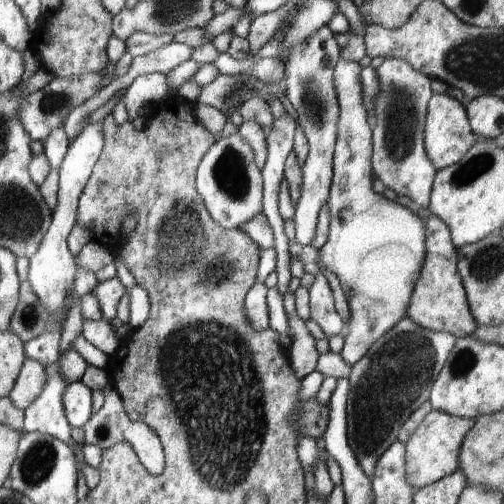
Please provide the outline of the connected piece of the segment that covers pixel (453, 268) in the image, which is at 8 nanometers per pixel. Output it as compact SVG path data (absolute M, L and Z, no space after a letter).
M428 214L426 226L426 261L415 284L407 316L430 331L452 334L457 339L471 336L479 326L469 308L466 290L458 270L459 252L451 242L448 226L440 218Z

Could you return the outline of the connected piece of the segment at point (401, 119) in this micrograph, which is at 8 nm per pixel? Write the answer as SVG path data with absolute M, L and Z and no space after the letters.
M386 57L376 73L381 92L376 98L375 108L370 111L371 171L386 187L412 199L423 212L427 212L437 174L424 145L427 107L433 94L431 79L421 71L414 70L405 59L393 57Z

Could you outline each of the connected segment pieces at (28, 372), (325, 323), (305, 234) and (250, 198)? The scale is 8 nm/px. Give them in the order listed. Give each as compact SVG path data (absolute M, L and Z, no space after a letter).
M29 359L10 396L18 409L28 411L45 392L48 380L47 367L38 360Z
M321 272L309 289L309 308L311 320L320 326L326 340L345 333L346 324L335 310L332 290Z
M324 26L322 29L318 30L317 34L314 34L313 38L310 38L305 44L292 47L291 48L291 56L289 57L289 60L287 61L287 64L284 65L285 68L285 77L286 77L286 90L283 93L284 96L288 98L290 101L290 104L296 109L296 112L298 112L298 120L296 120L297 126L299 125L301 127L301 130L306 136L307 144L309 146L309 152L305 161L305 164L302 166L302 177L303 182L301 185L301 196L298 202L295 206L295 218L294 220L294 226L296 227L296 239L298 242L298 245L301 247L308 247L311 246L315 242L315 235L316 235L316 228L317 223L319 220L320 210L323 208L326 208L326 204L328 203L328 198L331 192L331 183L333 180L333 153L335 150L335 143L337 140L337 123L339 120L339 105L337 102L337 97L335 94L335 89L333 86L333 71L334 68L338 65L338 62L341 60L340 57L340 48L338 47L338 44L336 43L336 40L334 39L335 34L330 30L328 26Z
M239 131L218 138L209 149L198 168L197 188L209 214L225 230L242 229L242 226L253 220L253 217L263 214L264 190L261 168L255 164L252 146L241 138Z

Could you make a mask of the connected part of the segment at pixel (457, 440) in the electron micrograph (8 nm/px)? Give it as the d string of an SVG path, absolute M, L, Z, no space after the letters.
M432 409L414 435L405 443L408 483L413 490L422 489L459 470L459 451L463 439L474 427L476 419L466 419Z

